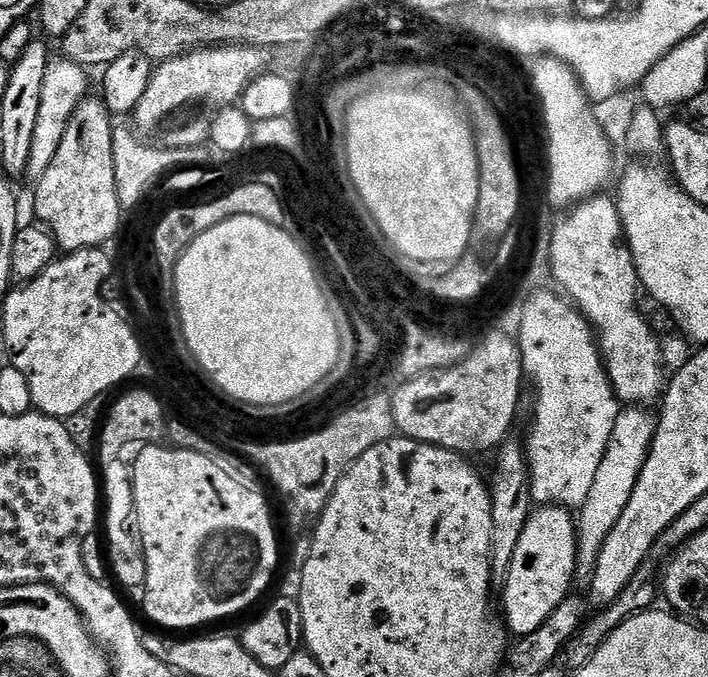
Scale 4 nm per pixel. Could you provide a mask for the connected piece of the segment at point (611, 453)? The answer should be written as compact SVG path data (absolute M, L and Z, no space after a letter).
M636 408L621 411L617 421L614 422L614 430L610 434L608 448L594 477L590 494L587 495L584 504L578 508L575 574L577 581L591 581L592 572L596 569L598 554L610 530L614 530L618 518L622 518L622 510L626 510L626 502L630 502L630 494L634 494L640 467L644 464L648 449L652 447L652 435L655 432L656 420L648 417L644 410Z

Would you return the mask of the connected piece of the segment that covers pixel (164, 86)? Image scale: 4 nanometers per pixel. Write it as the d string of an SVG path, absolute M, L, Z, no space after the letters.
M249 43L244 44L233 44L231 46L201 46L195 50L188 50L179 56L171 56L168 60L163 61L152 72L148 85L146 86L145 93L142 94L141 100L138 102L137 106L130 113L130 120L132 120L131 127L134 129L135 135L139 136L145 144L150 144L154 148L195 148L199 149L201 147L200 143L203 140L207 141L209 139L212 125L214 123L214 117L217 116L222 110L231 108L233 106L239 105L241 103L241 96L245 92L248 86L252 83L256 77L260 76L261 73L265 71L268 67L268 56L269 54L263 47L253 47Z

